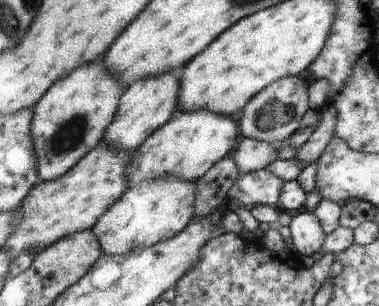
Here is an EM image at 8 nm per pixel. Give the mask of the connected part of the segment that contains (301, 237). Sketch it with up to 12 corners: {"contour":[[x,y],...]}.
{"contour":[[293,214],[290,251],[317,253],[326,238],[316,214]]}

